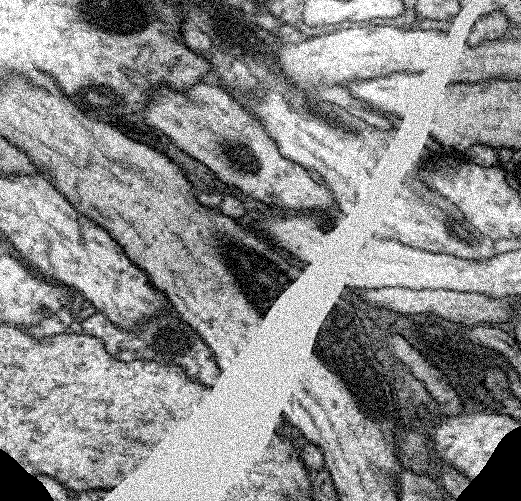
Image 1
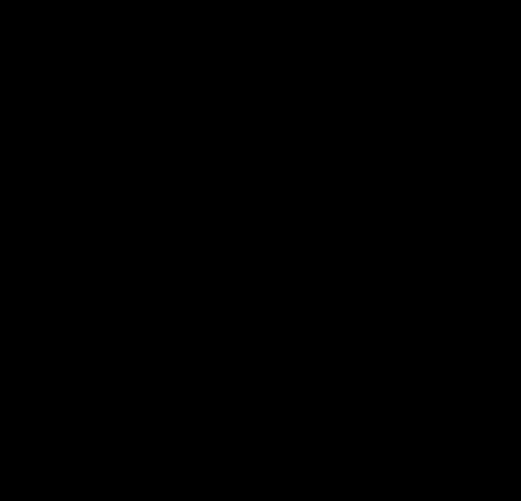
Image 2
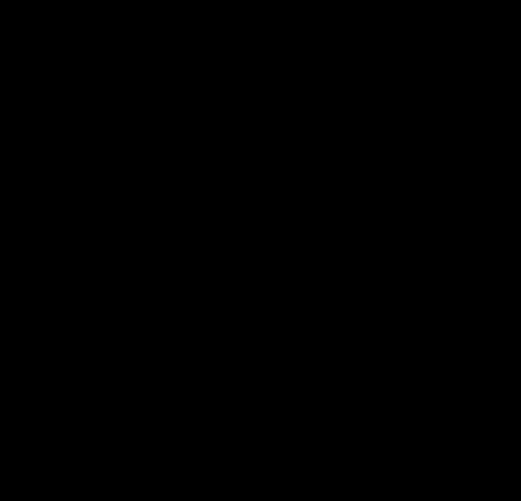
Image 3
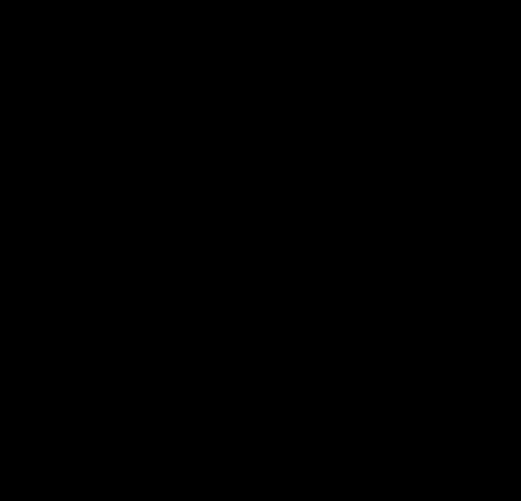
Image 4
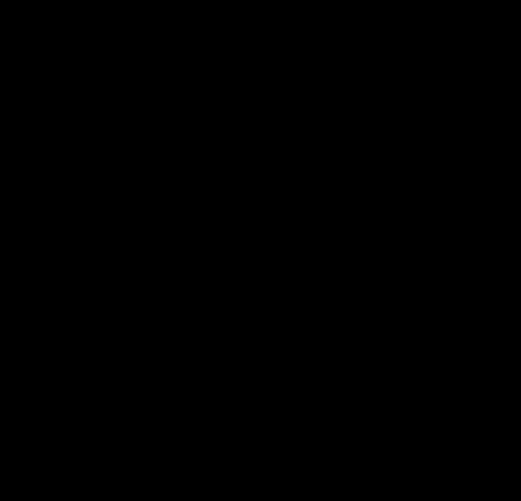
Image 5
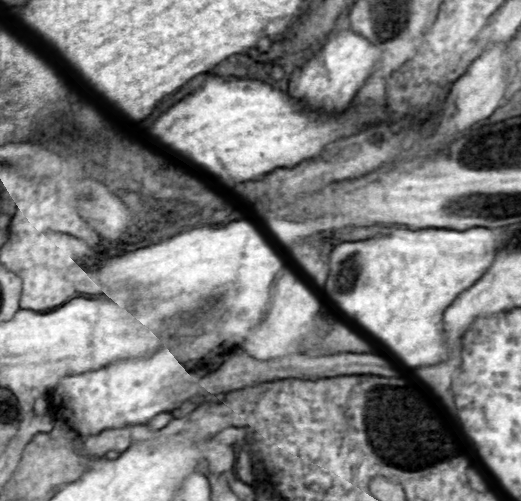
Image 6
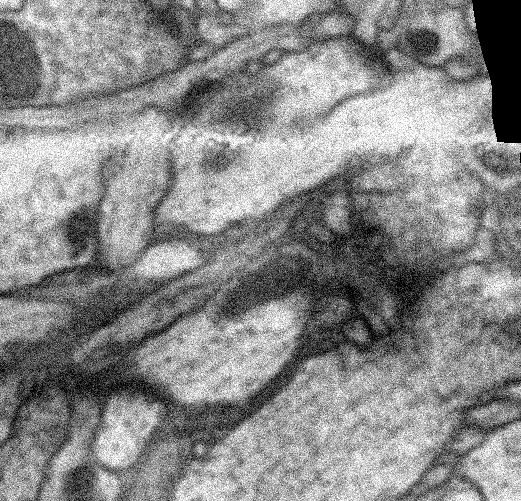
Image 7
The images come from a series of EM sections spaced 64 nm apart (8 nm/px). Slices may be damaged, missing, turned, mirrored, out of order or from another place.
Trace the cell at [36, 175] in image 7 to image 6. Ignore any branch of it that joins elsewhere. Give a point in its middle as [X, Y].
[384, 308]

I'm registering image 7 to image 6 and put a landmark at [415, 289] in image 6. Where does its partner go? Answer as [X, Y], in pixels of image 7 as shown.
[8, 231]

